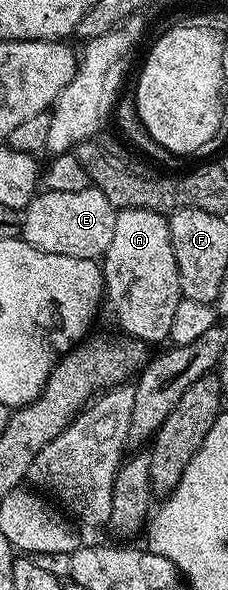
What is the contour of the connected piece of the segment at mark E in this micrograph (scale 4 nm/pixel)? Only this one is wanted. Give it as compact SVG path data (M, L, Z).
M93 187L84 191L39 192L26 204L21 218L21 240L27 241L32 247L52 255L72 255L72 259L88 259L89 261L98 261L106 256L108 243L112 243L112 227L116 227L114 205L108 203L108 199L104 199L104 191Z

